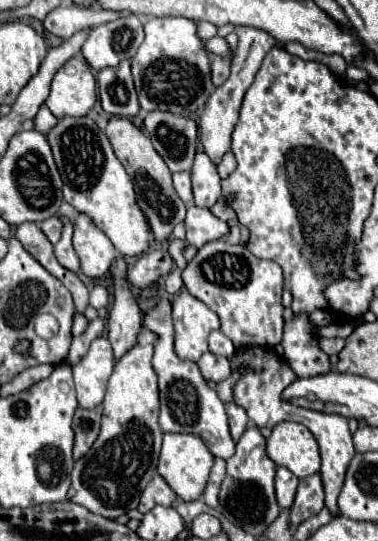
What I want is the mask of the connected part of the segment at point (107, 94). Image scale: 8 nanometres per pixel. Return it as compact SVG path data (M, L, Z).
M131 61L117 67L101 69L97 75L101 91L101 107L115 117L135 117L139 113L139 101L131 77Z

